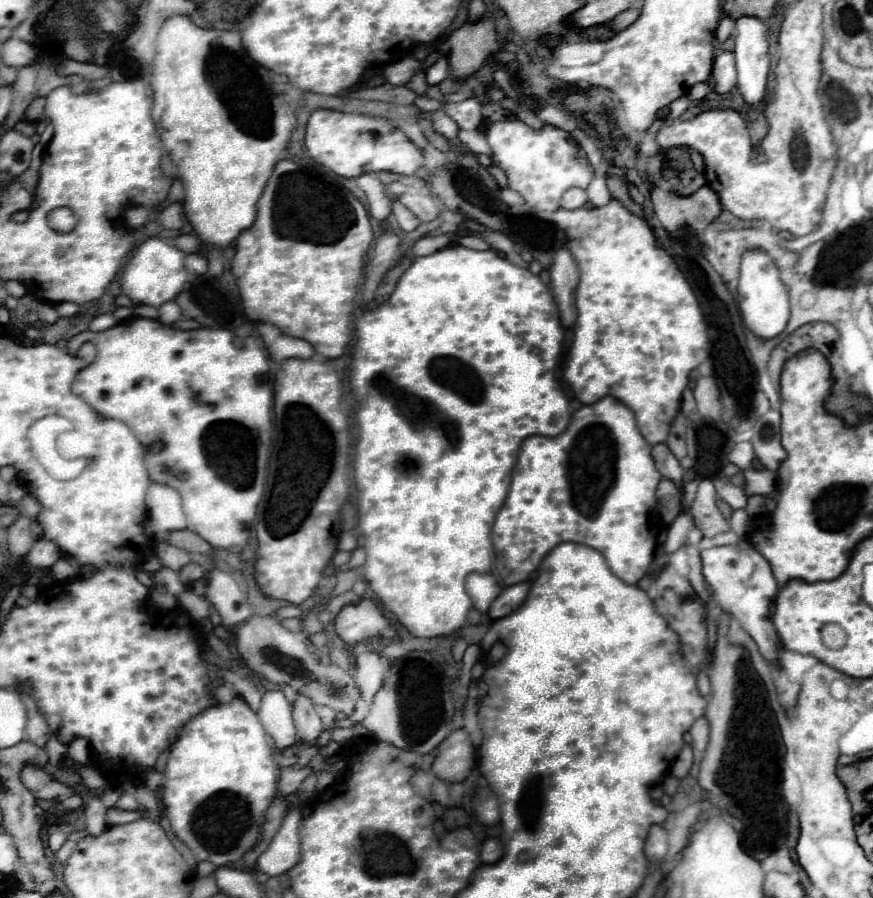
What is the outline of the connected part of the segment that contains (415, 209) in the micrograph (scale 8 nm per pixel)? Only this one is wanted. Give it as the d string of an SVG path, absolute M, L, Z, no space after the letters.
M404 193L400 197L400 203L406 205L420 221L434 221L440 213L442 207L432 195L420 195L420 193Z

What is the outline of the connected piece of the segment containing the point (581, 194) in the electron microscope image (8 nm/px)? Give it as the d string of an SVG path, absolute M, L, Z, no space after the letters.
M568 189L568 191L564 193L564 197L562 197L560 207L572 211L572 209L584 207L586 203L588 203L588 199L586 199L586 191L584 191L584 189Z

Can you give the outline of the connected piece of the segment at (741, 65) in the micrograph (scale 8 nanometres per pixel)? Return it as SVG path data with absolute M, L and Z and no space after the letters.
M744 15L736 19L736 69L738 89L750 105L760 105L766 95L770 59L768 59L768 27L764 19Z

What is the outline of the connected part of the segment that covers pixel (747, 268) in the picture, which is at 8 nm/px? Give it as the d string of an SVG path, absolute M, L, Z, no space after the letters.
M746 251L740 263L740 281L738 281L738 307L742 319L752 333L762 339L772 339L784 331L790 309L788 309L788 289L780 279L780 271L774 265L772 257L766 251Z

